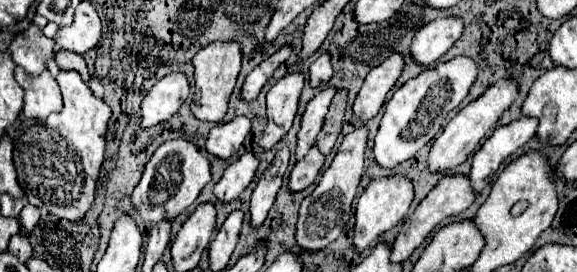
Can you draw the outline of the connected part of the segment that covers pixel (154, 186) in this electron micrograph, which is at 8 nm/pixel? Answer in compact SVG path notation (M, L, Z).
M168 140L156 148L152 158L146 162L140 182L130 194L132 208L144 218L144 222L162 222L174 220L184 212L200 194L200 190L210 182L210 162L200 154L200 150L184 140Z

